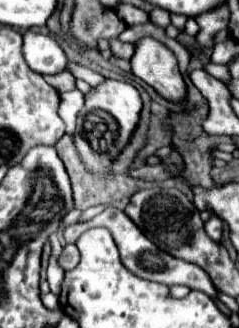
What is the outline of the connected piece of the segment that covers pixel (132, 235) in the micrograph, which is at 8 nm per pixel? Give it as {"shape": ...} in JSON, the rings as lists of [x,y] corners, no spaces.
{"shape":[[[105,208],[101,214],[97,214],[97,216],[95,216],[93,220],[89,220],[89,222],[67,226],[67,228],[65,228],[65,240],[67,240],[69,244],[75,244],[77,238],[79,238],[83,232],[87,232],[89,228],[95,228],[95,226],[103,226],[103,228],[107,228],[107,230],[113,234],[113,240],[115,240],[115,244],[117,244],[117,248],[119,248],[119,252],[121,252],[121,262],[123,262],[123,266],[125,266],[129,272],[137,274],[139,278],[145,278],[145,280],[149,280],[149,282],[167,284],[167,286],[181,284],[181,286],[187,286],[187,288],[191,288],[191,290],[201,290],[201,292],[205,292],[205,294],[211,296],[211,298],[217,298],[217,290],[215,290],[215,286],[211,284],[211,280],[209,280],[209,276],[207,276],[205,270],[201,270],[201,268],[195,266],[195,264],[181,262],[179,258],[173,258],[171,254],[165,254],[163,250],[159,250],[159,248],[127,218],[127,214],[125,214],[123,210]]]}

